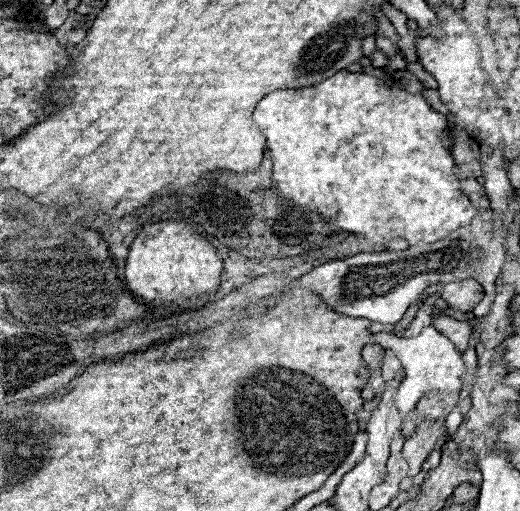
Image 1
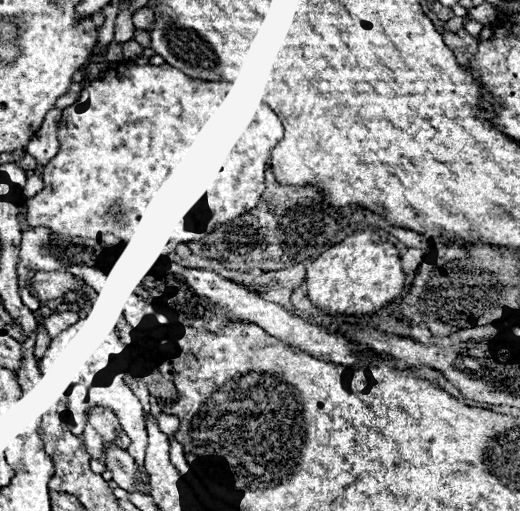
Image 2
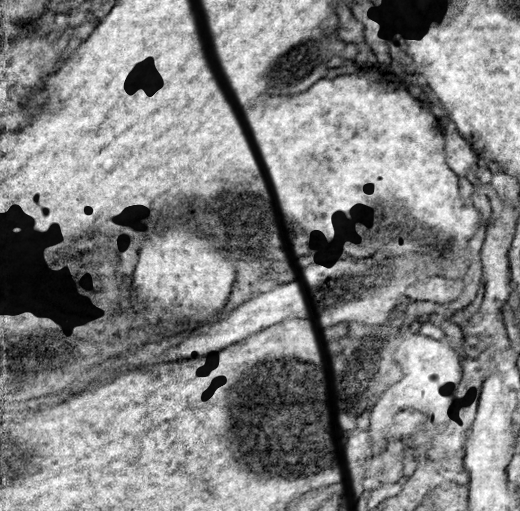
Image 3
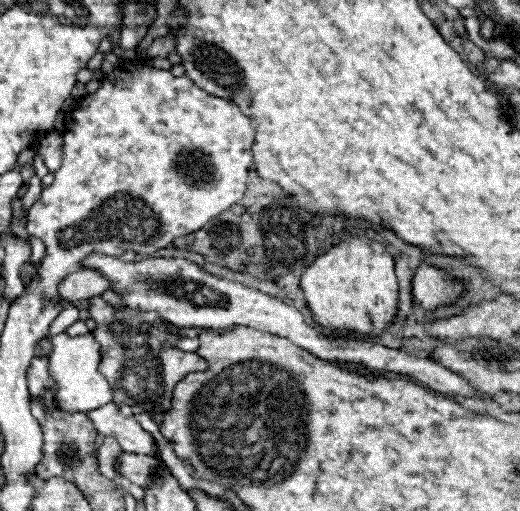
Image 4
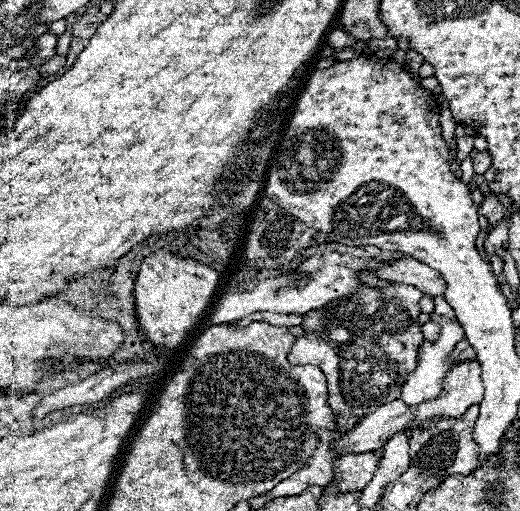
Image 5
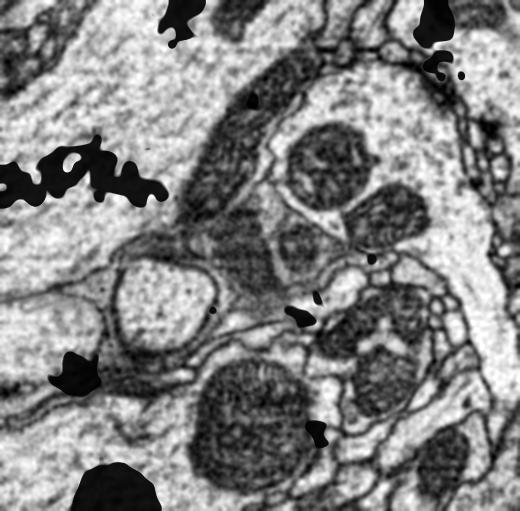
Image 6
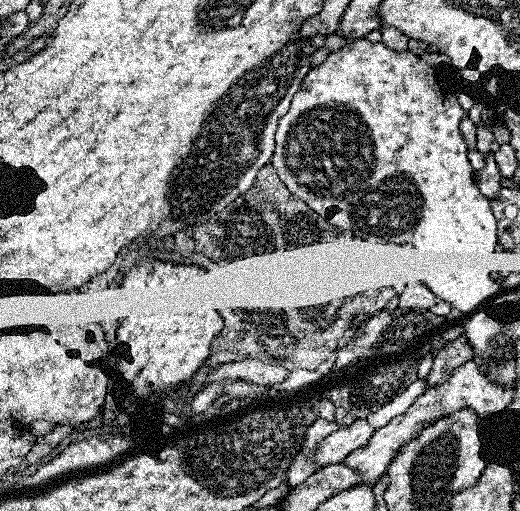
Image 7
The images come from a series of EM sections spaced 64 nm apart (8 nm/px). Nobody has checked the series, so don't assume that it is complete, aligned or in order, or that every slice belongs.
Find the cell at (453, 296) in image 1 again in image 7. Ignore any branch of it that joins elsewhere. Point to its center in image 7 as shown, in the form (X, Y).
(415, 296)

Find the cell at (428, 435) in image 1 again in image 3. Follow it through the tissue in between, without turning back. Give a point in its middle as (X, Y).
(384, 469)

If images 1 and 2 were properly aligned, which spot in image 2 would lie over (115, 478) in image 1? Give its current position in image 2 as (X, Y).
(411, 483)

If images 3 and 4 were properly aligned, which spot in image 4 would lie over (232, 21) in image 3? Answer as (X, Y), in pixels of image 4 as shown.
(267, 15)

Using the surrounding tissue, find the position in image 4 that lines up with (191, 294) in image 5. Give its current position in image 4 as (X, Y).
(346, 286)

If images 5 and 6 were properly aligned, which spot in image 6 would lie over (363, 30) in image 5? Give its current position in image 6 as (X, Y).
(376, 36)

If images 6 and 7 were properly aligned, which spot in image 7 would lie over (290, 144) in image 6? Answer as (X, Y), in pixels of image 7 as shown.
(290, 129)

